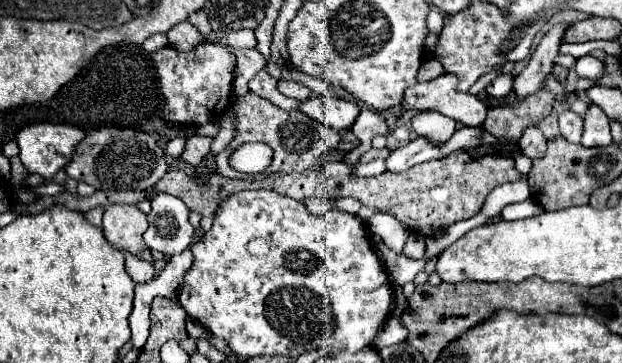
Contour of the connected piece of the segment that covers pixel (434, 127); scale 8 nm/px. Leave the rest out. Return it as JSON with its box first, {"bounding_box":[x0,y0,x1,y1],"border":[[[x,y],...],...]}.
{"bounding_box":[411,112,455,144],"border":[[[421,112],[411,120],[411,124],[417,136],[427,136],[437,144],[447,142],[455,132],[453,118],[443,116],[439,112]]]}

